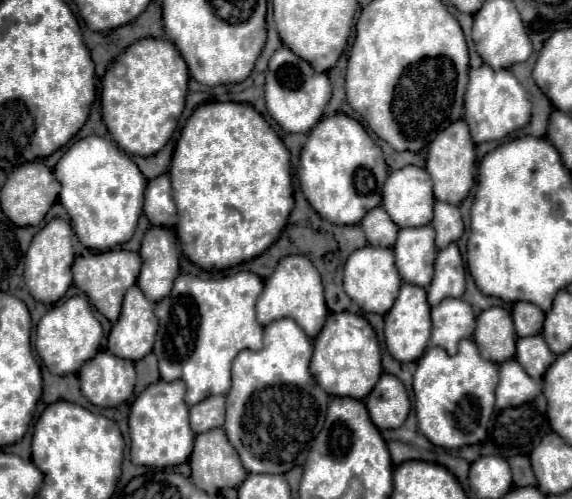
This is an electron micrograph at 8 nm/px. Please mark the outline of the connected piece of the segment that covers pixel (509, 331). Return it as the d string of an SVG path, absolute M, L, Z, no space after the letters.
M492 306L476 318L474 342L480 354L490 362L506 362L516 352L516 332L510 314L504 308Z

